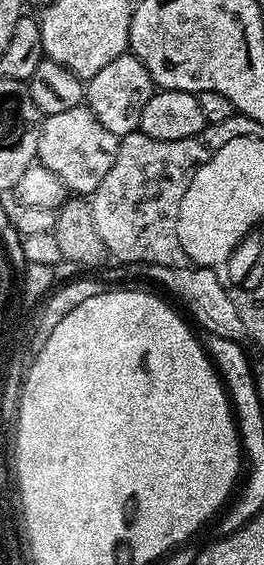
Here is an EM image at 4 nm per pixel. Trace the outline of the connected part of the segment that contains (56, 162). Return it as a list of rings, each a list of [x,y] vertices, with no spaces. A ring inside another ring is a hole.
[[[79,106],[72,110],[60,110],[60,114],[52,114],[45,117],[42,129],[38,135],[37,163],[44,165],[64,186],[74,194],[92,194],[100,182],[104,182],[104,174],[112,170],[112,162],[116,162],[116,150],[118,149],[119,137],[112,134],[112,130],[104,130],[100,122],[90,113],[89,107]]]

